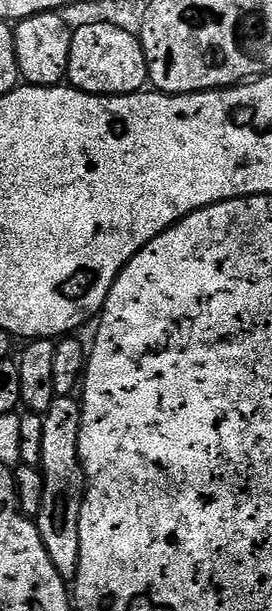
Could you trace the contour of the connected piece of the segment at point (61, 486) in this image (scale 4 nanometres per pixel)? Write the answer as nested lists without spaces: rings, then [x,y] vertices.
[[[56,396],[55,401],[41,414],[43,420],[41,439],[41,473],[43,493],[37,527],[41,542],[49,554],[49,562],[65,582],[74,581],[79,569],[81,554],[81,506],[87,489],[83,473],[83,460],[79,456],[79,435],[83,421],[83,405],[75,396]]]

